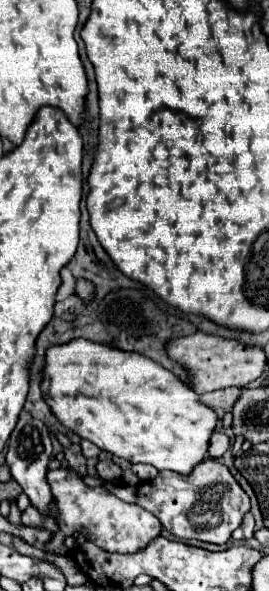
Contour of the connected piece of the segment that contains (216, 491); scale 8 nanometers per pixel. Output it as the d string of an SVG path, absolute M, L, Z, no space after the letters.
M215 460L201 462L191 476L163 470L153 480L141 482L137 486L137 504L155 514L175 538L211 544L227 544L233 530L249 512L249 496L229 468Z

